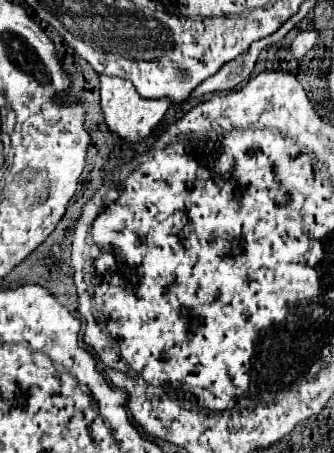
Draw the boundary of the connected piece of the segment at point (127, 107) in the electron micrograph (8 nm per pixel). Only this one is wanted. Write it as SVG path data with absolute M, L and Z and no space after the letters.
M99 76L101 78L101 108L105 114L105 124L125 142L143 142L153 128L161 122L169 108L169 100L145 100L137 94L135 86L123 78Z

